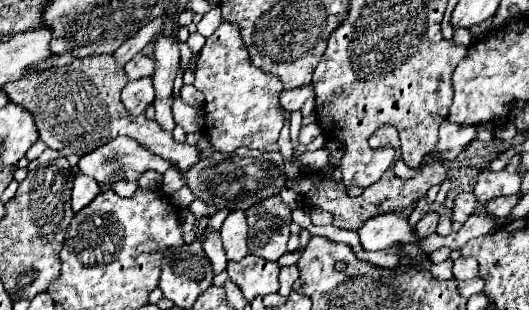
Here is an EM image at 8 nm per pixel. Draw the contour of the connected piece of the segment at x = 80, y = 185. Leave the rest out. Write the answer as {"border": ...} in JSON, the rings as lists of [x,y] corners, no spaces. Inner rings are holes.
{"border":[[[78,176],[72,188],[72,212],[78,212],[84,206],[88,206],[98,194],[100,194],[100,186],[96,180],[90,180],[88,176]]]}

